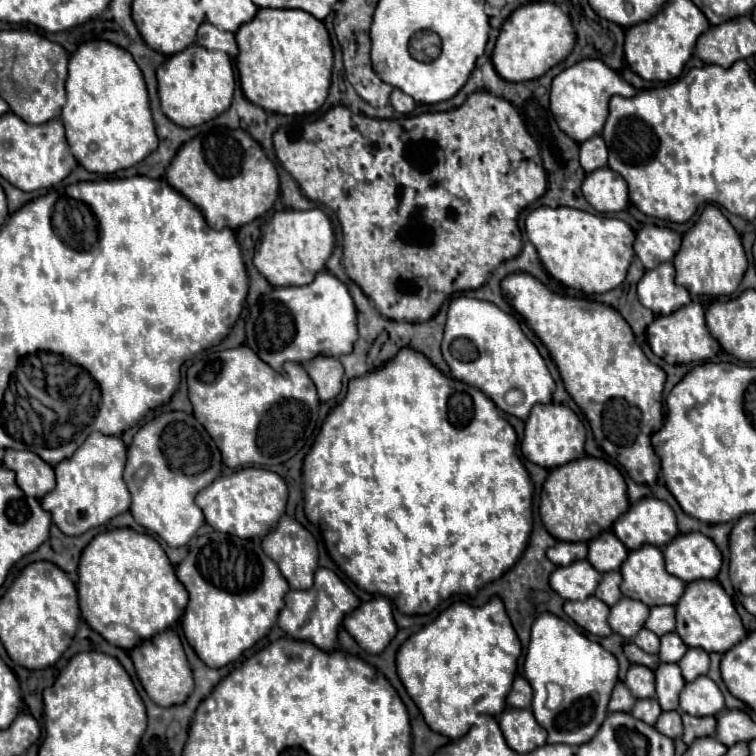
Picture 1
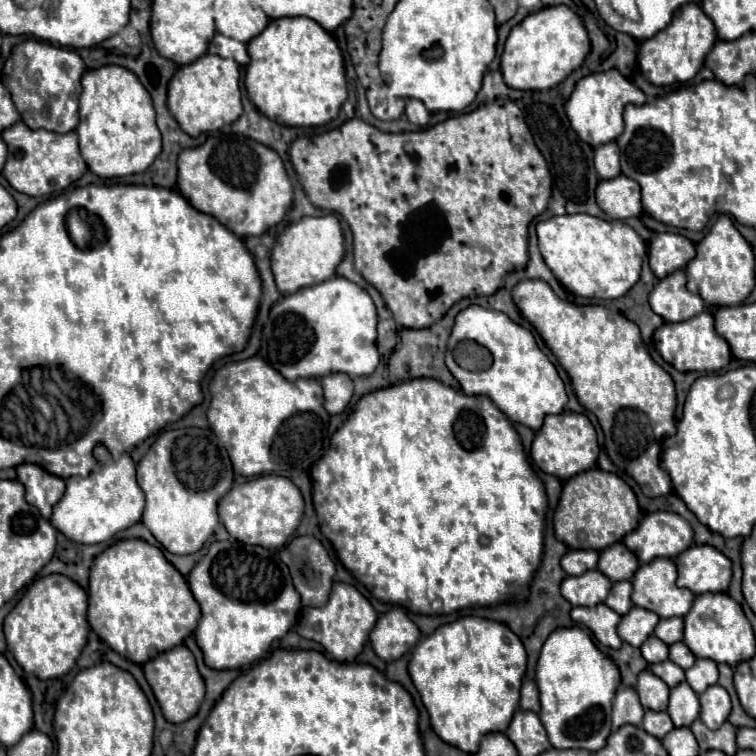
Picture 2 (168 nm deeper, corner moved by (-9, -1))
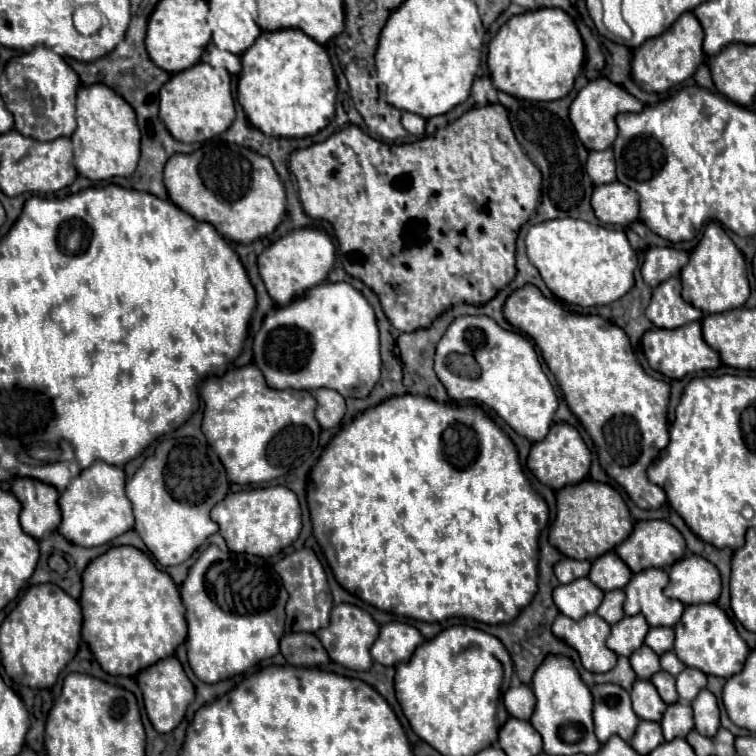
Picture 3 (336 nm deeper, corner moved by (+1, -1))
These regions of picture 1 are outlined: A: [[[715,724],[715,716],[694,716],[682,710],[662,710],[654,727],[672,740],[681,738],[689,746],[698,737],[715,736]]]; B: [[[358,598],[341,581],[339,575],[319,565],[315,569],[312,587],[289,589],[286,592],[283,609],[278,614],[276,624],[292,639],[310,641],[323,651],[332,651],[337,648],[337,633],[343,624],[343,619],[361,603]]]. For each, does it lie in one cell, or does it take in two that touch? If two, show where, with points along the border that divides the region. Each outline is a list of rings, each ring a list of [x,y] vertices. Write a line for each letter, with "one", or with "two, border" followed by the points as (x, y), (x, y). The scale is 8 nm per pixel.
A: two, border (679, 710), (682, 724), (681, 737)
B: one

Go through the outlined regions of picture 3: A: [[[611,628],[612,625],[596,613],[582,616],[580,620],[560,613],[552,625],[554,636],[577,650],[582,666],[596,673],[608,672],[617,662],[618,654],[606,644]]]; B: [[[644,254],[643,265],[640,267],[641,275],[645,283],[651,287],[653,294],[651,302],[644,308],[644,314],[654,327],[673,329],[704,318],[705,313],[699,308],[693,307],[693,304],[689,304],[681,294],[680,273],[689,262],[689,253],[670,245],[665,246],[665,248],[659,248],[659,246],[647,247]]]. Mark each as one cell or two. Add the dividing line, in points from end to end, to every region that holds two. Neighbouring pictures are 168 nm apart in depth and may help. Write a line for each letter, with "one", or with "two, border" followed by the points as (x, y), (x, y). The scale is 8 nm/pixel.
A: one
B: two, border (679, 275), (671, 275), (652, 289)

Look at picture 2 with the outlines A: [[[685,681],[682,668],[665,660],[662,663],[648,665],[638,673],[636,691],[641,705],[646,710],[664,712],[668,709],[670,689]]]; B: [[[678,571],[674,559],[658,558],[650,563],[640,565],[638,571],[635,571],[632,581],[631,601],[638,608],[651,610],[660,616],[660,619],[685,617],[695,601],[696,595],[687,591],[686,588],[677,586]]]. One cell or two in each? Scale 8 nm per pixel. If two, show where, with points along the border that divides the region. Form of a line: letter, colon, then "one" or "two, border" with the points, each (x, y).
A: two, border (647, 669), (650, 669), (657, 675), (669, 689)
B: one

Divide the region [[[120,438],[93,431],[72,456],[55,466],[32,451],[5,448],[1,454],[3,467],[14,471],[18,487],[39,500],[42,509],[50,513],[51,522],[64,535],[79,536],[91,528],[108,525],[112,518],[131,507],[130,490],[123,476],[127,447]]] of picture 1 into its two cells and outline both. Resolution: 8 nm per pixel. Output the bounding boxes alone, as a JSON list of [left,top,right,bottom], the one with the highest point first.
[[39,431,131,535],[2,448,56,500]]

